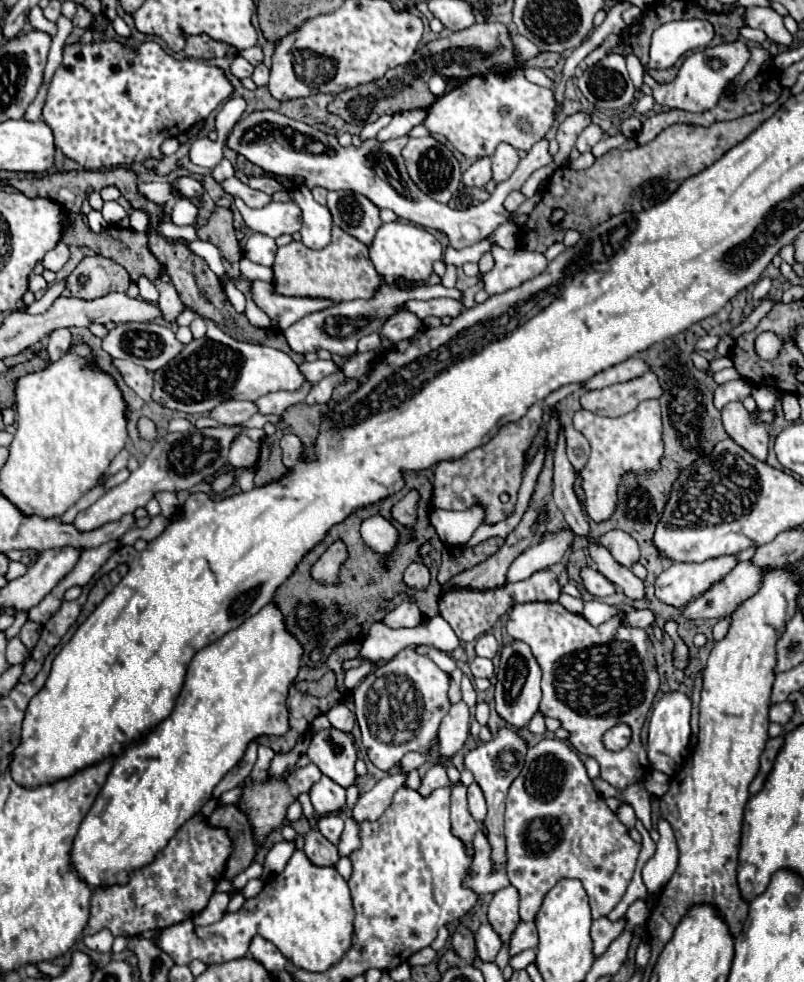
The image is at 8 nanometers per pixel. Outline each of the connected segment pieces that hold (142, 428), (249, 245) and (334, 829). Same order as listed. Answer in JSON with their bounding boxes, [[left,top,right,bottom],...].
[[137,417,157,441],[243,233,277,267],[319,817,343,843]]

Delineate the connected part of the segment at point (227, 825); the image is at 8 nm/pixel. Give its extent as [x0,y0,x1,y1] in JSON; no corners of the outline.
[207,805,257,879]

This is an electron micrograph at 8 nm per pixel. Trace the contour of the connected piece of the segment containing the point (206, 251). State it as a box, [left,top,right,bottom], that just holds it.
[185,241,223,277]

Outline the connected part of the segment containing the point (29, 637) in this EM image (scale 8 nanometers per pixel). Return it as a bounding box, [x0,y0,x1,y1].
[19,621,41,651]

